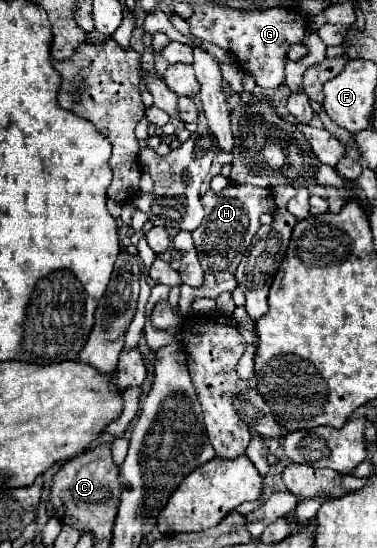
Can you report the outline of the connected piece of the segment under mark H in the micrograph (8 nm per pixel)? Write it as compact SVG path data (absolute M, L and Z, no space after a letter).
M227 185L221 193L213 193L211 189L201 195L201 203L205 207L205 219L203 223L193 231L193 241L195 249L199 253L201 267L205 271L205 281L199 287L191 287L181 283L181 299L179 299L179 309L183 313L189 313L191 301L197 297L209 297L215 299L223 291L233 291L237 287L235 281L235 269L251 245L257 229L261 227L259 217L263 213L273 213L275 211L275 201L273 193L263 187L255 185Z

